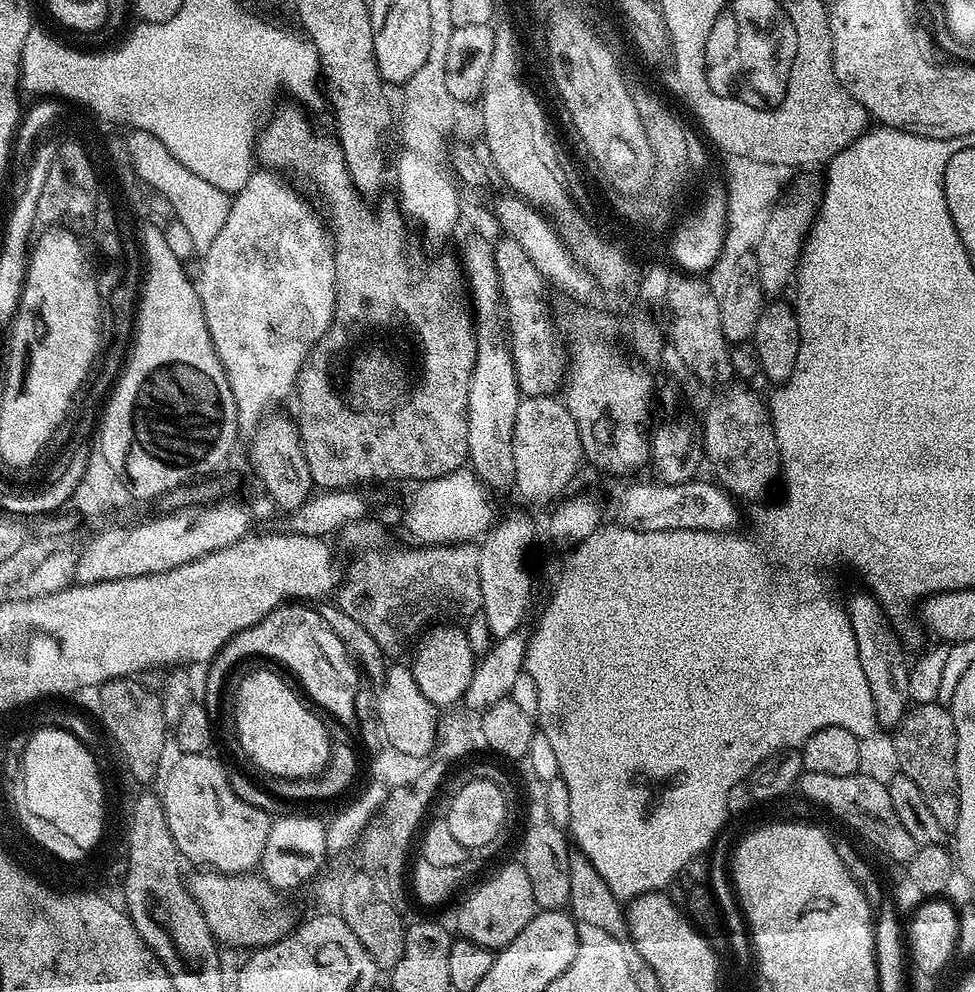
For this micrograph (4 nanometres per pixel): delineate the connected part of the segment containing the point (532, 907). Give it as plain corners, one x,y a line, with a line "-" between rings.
523,863
508,864
500,868
485,884
480,884
460,904
456,912
459,935
483,948
499,950
505,948
536,917
538,909
534,902
534,890
530,878
526,878

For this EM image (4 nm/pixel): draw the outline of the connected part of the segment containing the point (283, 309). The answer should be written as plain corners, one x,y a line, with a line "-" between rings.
272,170
253,171
252,177
246,182
246,186
242,186
242,190
232,196
232,205
230,206
230,214
226,214
226,223
222,226
218,238
214,238
214,242
210,242
210,246
202,253
201,260
204,261
200,264
200,277
197,275
194,280
196,293
200,295
202,302
202,314
206,318
206,330
210,330
210,342
222,362
222,370
226,370
226,382
230,382
230,394
234,394
236,413
238,414
236,431
245,438
252,436
256,428
263,423
265,417
277,407
275,404
280,404
287,396
289,399
293,395
296,379
302,366
308,360
312,348
326,335
335,317
336,275
334,274
332,237
321,213
317,209
316,213
283,179
287,180
283,175

